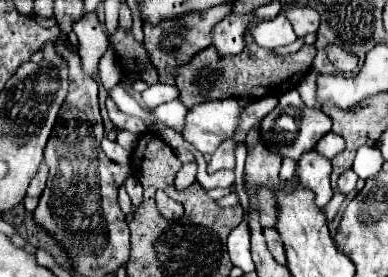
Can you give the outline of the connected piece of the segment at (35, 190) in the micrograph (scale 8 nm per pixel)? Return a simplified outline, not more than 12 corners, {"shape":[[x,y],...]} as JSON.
{"shape":[[41,164],[37,176],[27,188],[27,196],[39,198],[49,168]]}

